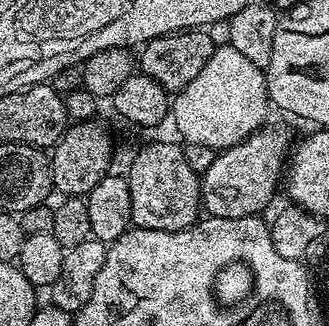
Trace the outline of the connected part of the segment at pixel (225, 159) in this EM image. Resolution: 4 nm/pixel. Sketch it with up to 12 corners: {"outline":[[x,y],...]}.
{"outline":[[263,126],[201,173],[202,211],[260,215],[292,148]]}

